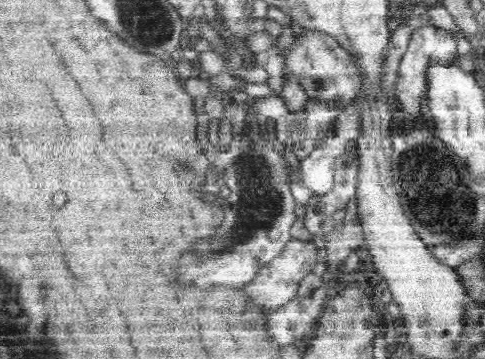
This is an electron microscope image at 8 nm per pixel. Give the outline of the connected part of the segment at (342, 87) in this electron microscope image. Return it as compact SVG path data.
M307 32L296 37L296 46L286 57L286 71L298 77L310 97L326 99L333 103L340 99L347 105L364 89L366 73L359 67L358 55L347 51L338 39L325 32Z

